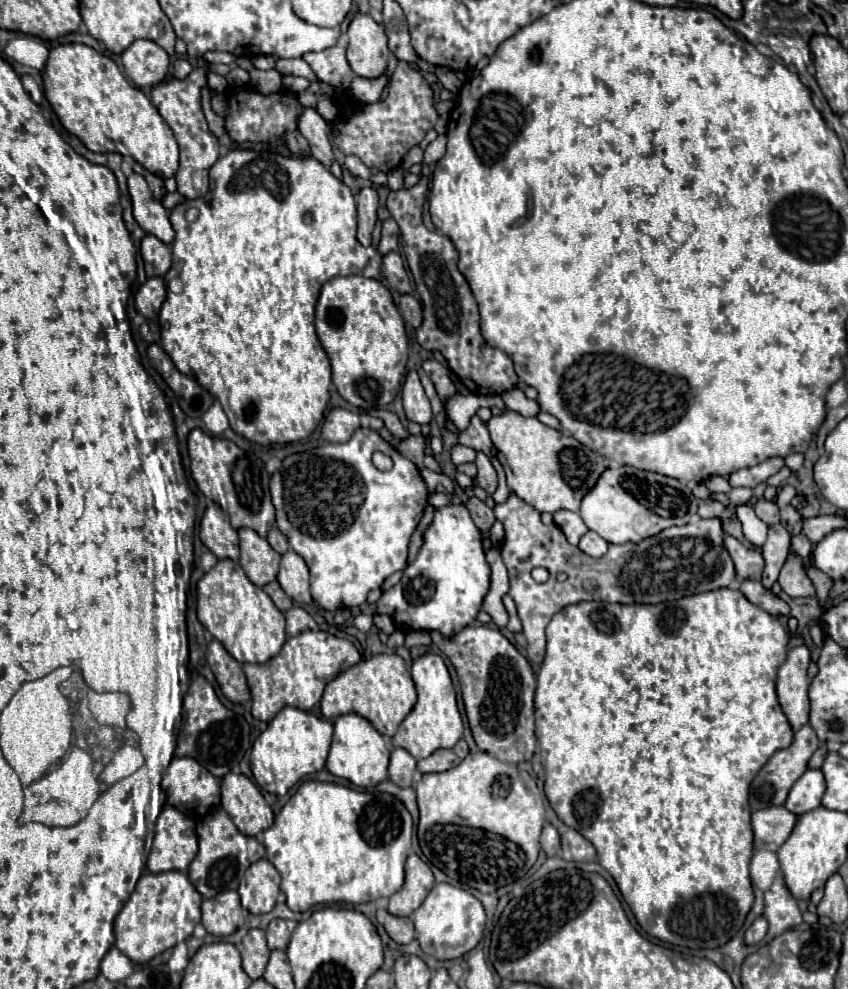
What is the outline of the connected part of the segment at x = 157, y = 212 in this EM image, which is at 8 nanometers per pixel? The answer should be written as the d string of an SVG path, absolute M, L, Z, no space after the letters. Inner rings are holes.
M134 173L128 177L128 187L130 187L130 197L132 197L132 207L134 207L134 219L138 221L138 225L146 233L170 245L174 241L174 229L170 225L168 211L162 207L158 199L154 199L146 179Z

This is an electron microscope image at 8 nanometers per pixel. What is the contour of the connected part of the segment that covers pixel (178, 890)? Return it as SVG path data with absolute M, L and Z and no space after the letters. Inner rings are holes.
M144 873L114 921L116 947L134 963L146 963L162 951L172 949L176 943L192 937L194 927L200 923L200 905L202 895L192 887L184 873Z

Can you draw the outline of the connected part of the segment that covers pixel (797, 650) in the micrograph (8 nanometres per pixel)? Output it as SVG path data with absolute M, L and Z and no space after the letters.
M800 645L788 651L784 665L778 669L776 679L778 701L794 731L802 729L802 725L808 723L810 713L808 665L810 665L810 651L806 645Z

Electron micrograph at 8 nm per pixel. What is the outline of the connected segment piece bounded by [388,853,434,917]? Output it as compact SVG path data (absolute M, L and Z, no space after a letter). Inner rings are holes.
M410 855L406 861L406 881L400 891L390 897L388 913L396 917L410 917L434 887L434 875L430 867L418 857Z

